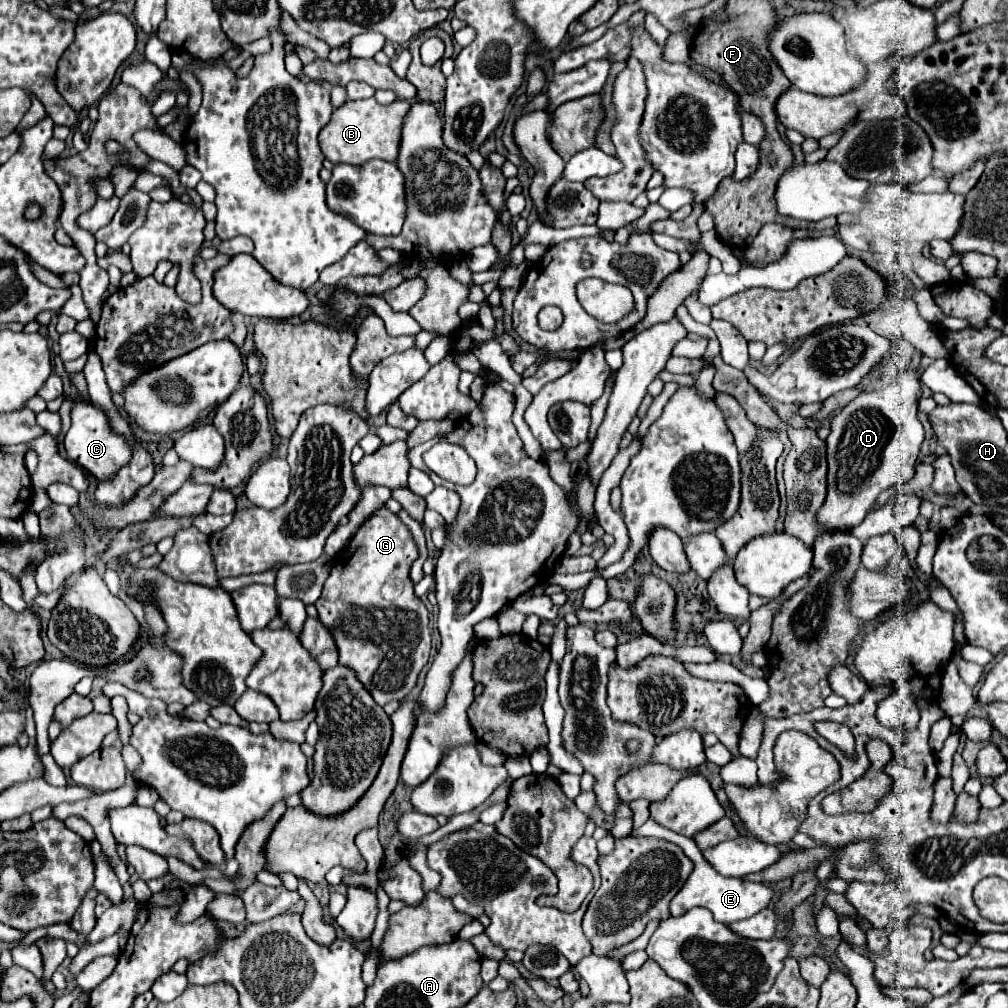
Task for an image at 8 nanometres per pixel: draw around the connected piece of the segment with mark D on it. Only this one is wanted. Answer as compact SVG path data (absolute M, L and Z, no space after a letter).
M903 372L897 382L883 390L871 390L851 400L831 418L827 442L827 498L817 510L817 524L823 532L841 532L857 526L873 508L877 496L915 476L915 466L925 440L925 430L917 420L921 380Z

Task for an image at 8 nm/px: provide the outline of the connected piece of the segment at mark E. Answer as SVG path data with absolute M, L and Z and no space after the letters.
M647 820L639 830L631 832L631 834L639 834L639 836L655 836L655 838L665 838L665 840L671 840L671 842L677 842L685 854L695 862L695 870L691 872L691 876L687 878L687 882L683 884L683 888L675 894L675 898L671 900L671 916L679 916L679 914L685 914L689 908L693 906L703 906L707 910L711 910L713 918L721 924L729 924L729 922L735 922L735 920L745 920L753 914L757 914L759 910L763 910L771 898L773 898L773 890L761 882L749 882L749 880L743 880L743 878L725 878L721 874L717 874L709 862L703 858L701 850L697 848L697 844L687 838L687 836L681 836L681 834L675 834L663 826L659 826L657 822L653 820Z

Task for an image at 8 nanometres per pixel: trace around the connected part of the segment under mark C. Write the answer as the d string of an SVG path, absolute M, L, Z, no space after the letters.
M75 400L75 406L71 410L71 428L65 434L63 444L65 444L67 458L71 462L77 462L91 474L95 474L99 480L113 476L115 470L119 470L121 466L125 466L131 460L129 444L121 436L117 436L109 430L105 414L101 410L97 410L93 404L81 404L79 400Z

